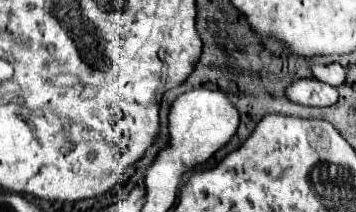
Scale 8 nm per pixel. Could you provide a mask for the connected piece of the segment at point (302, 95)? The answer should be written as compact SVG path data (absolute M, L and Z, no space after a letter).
M314 78L294 82L294 86L286 88L286 96L296 104L309 107L329 107L338 101L337 91L332 86Z

